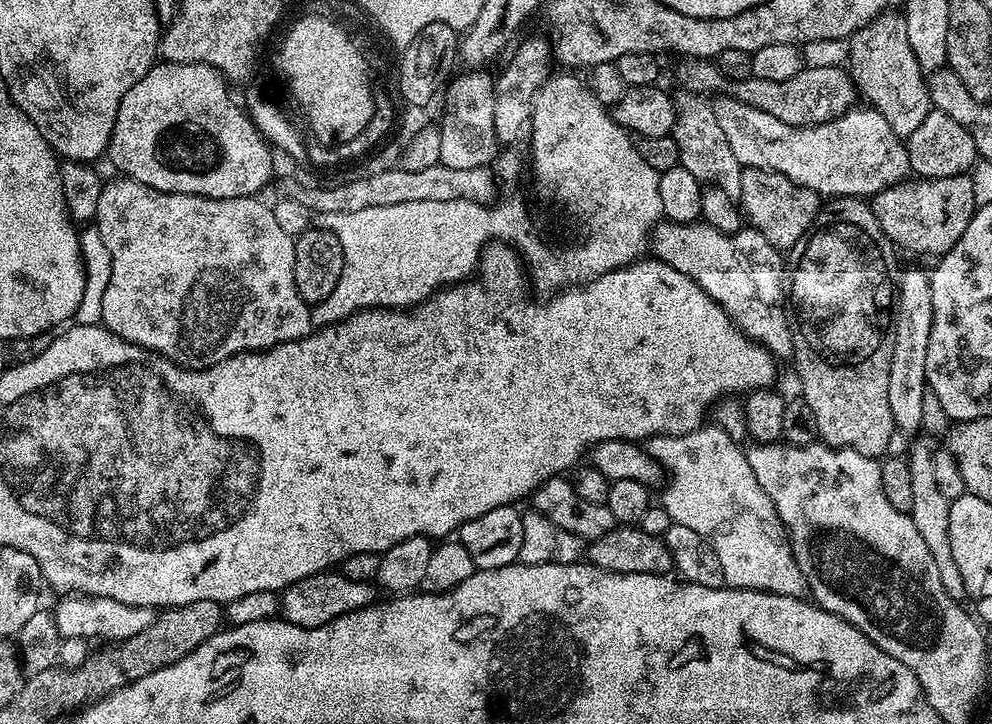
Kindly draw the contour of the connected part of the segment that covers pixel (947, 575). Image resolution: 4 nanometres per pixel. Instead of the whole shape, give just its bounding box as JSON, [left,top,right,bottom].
[906,444,966,601]

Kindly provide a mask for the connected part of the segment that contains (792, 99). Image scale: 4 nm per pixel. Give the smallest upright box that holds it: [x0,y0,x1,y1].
[726,66,858,128]

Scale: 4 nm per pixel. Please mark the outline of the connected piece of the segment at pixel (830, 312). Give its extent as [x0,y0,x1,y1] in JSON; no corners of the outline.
[786,198,897,458]

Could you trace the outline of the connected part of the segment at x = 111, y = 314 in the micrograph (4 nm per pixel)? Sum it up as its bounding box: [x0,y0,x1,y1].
[94,178,314,370]

